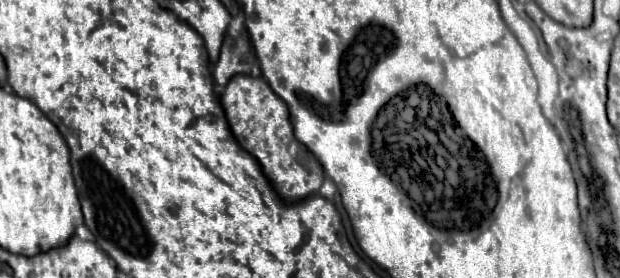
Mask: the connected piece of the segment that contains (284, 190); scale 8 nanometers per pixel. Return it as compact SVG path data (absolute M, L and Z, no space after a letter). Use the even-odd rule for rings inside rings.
M249 74L233 76L233 80L229 80L229 84L225 86L221 104L231 124L233 136L251 156L255 156L261 162L265 176L273 182L275 190L281 194L283 200L295 202L309 194L315 194L321 188L325 180L321 164L307 150L307 146L303 146L295 138L287 104L271 90L263 76L257 78Z

